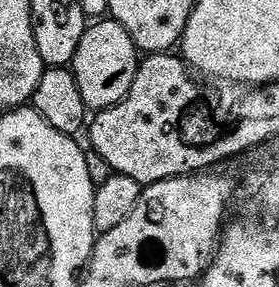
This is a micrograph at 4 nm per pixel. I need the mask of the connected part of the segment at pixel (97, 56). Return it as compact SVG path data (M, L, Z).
M110 17L104 18L102 21L92 22L81 37L81 45L77 45L77 53L69 68L75 75L77 89L81 89L81 101L85 101L88 112L98 113L110 107L116 107L121 100L125 99L137 77L140 62L141 53L133 45L133 37L129 37L129 33L125 33L121 24L116 23Z

